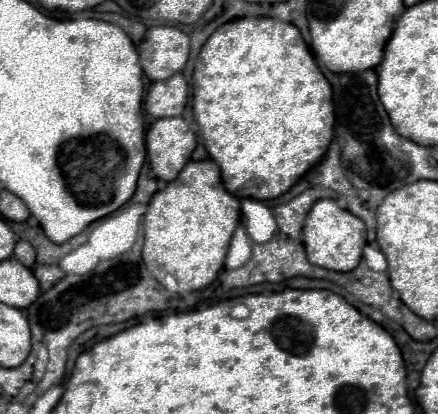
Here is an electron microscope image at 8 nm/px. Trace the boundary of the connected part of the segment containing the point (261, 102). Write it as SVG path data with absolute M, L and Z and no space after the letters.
M244 16L232 22L226 22L220 26L202 46L196 64L194 64L194 116L196 122L202 130L202 140L210 156L220 164L222 168L222 184L226 186L228 192L232 192L236 198L256 198L256 200L270 200L276 198L284 192L288 192L298 179L302 178L306 172L314 167L326 155L328 147L333 140L333 130L336 123L336 111L334 110L334 92L331 84L324 78L316 60L306 48L306 42L300 36L300 30L294 24L288 24L278 18L268 18L268 16Z

